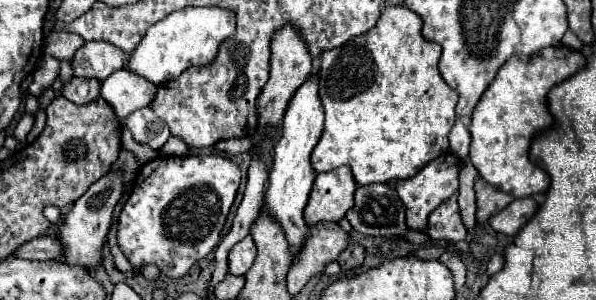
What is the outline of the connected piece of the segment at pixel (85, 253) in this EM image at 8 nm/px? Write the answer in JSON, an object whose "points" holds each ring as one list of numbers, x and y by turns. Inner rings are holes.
{"points":[[113,170,107,172,103,178,99,178,99,182,91,184,91,188,73,204,71,212,65,216,65,222,59,228,59,240,67,244,65,252,67,264,79,264,89,268,101,262,101,246,109,232,113,208,121,200,121,196,123,196,123,172]]}

